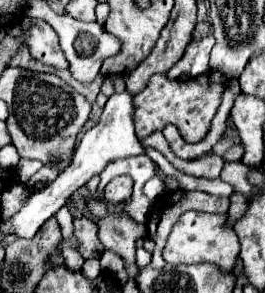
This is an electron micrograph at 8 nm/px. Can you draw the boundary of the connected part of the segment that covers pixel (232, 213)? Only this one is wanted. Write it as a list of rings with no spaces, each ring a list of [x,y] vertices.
[[[234,192],[230,197],[230,207],[228,210],[228,227],[234,227],[236,221],[244,215],[248,208],[248,200],[238,192]]]

